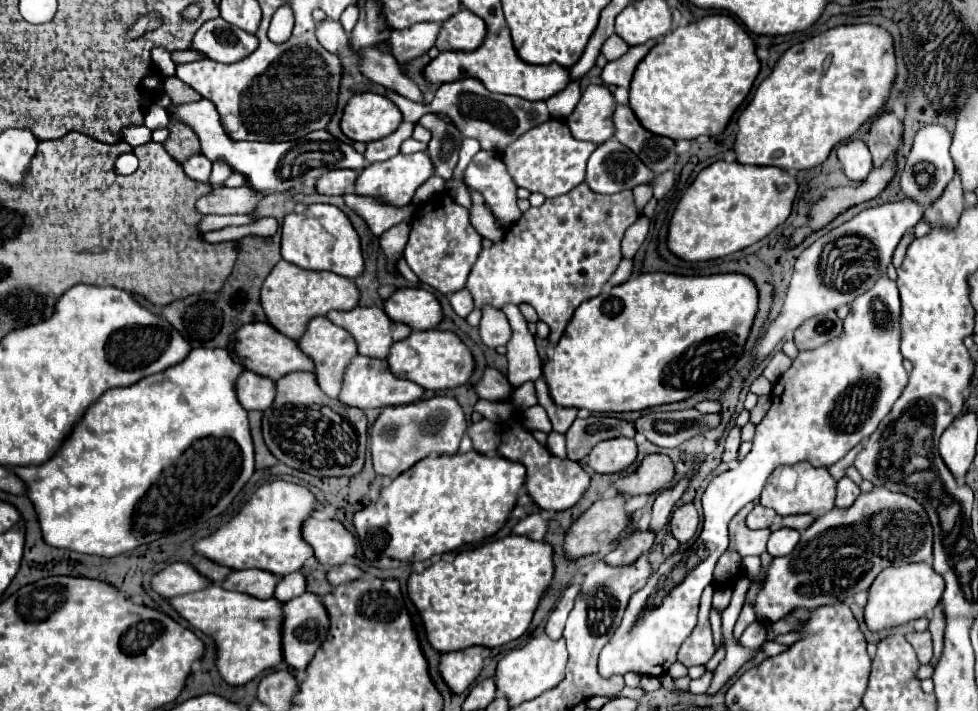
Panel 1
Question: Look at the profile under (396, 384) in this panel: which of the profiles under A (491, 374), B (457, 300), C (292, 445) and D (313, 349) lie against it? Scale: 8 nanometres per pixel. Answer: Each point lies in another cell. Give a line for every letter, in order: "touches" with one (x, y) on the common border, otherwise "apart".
A: apart
B: apart
C: touches (350, 406)
D: touches (344, 373)

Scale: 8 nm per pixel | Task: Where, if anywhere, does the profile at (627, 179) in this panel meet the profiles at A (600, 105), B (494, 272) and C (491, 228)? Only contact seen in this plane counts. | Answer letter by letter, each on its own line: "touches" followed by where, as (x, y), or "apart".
A: touches (605, 140)
B: touches (604, 193)
C: apart

